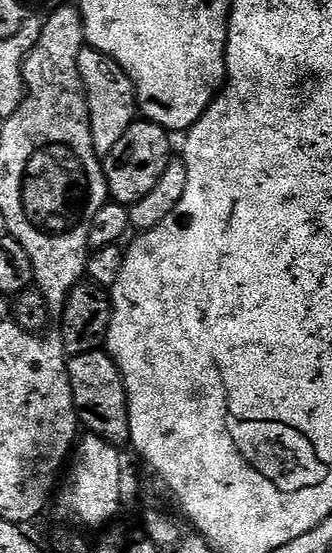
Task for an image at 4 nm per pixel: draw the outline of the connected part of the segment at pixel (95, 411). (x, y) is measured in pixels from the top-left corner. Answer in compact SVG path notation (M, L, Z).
M105 350L81 352L66 361L68 378L72 386L74 409L78 412L81 427L115 446L125 445L130 439L130 411L124 378L116 362Z

